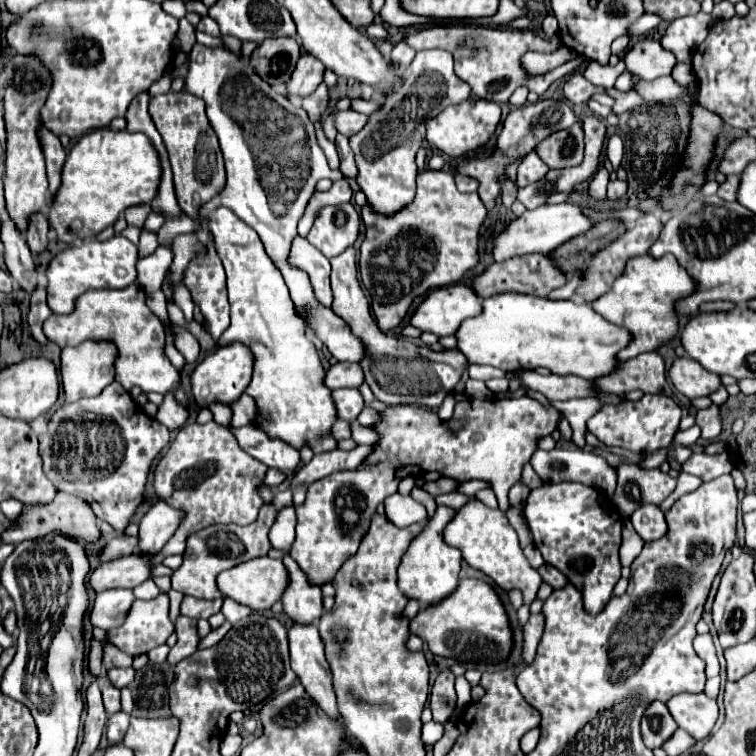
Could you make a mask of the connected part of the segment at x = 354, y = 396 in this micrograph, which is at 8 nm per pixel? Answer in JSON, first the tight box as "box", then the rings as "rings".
{"box":[333,389,365,421],"rings":[[[335,389],[333,397],[335,397],[335,405],[337,405],[337,415],[343,421],[357,419],[361,409],[365,407],[359,389]]]}

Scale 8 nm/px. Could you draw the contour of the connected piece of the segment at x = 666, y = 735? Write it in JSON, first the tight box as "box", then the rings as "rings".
{"box":[641,701,677,749],"rings":[[[655,701],[647,707],[643,721],[641,721],[641,733],[643,733],[643,741],[649,749],[661,747],[667,739],[671,739],[675,729],[677,729],[677,725],[675,725],[667,705]]]}

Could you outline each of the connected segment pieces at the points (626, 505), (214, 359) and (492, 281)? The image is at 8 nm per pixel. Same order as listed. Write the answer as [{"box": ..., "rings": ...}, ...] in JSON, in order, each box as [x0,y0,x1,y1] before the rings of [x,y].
[{"box":[613,465,677,515],"rings":[[[621,465],[617,475],[619,481],[613,501],[623,515],[631,515],[643,503],[659,505],[677,485],[667,473],[661,473],[659,469],[639,469],[637,465]]]},{"box":[191,343,255,407],"rings":[[[231,343],[231,345],[215,349],[195,367],[195,371],[191,375],[193,399],[201,407],[205,407],[211,401],[219,401],[223,405],[233,403],[247,389],[247,385],[251,381],[251,373],[253,373],[253,363],[255,363],[255,355],[251,355],[251,349],[247,349],[241,343]]]},{"box":[473,253,567,297],"rings":[[[529,253],[523,257],[511,257],[503,263],[493,263],[487,267],[483,275],[477,275],[473,279],[473,289],[477,291],[479,297],[491,297],[497,293],[527,293],[527,295],[537,295],[537,297],[547,297],[553,289],[563,287],[567,281],[565,273],[559,269],[559,265],[551,259],[551,255],[541,255],[541,253]]]}]

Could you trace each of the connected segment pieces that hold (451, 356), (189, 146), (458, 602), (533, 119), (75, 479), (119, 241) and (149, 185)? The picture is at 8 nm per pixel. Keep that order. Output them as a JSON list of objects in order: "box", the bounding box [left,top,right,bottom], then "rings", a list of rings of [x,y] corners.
[{"box":[331,247,467,407],"rings":[[[347,247],[345,253],[339,253],[331,259],[331,289],[333,289],[333,313],[345,319],[353,333],[365,343],[367,353],[361,361],[365,371],[365,381],[375,393],[375,397],[387,405],[423,405],[439,407],[443,399],[455,389],[461,379],[467,359],[457,349],[431,351],[427,347],[417,347],[413,343],[401,343],[401,339],[383,333],[371,317],[369,301],[357,281],[357,253],[353,247]]]},{"box":[149,91,225,217],"rings":[[[169,91],[165,95],[151,97],[149,113],[157,131],[163,137],[163,143],[169,153],[169,163],[173,169],[175,179],[175,193],[179,207],[185,215],[197,217],[203,203],[215,197],[225,185],[225,167],[223,167],[223,153],[219,149],[219,141],[211,123],[205,115],[203,99],[187,93],[187,91]]]},{"box":[409,579,513,663],"rings":[[[463,579],[447,601],[421,609],[409,629],[427,641],[433,655],[451,657],[461,663],[501,663],[513,651],[513,631],[503,601],[497,591],[481,579]]]},{"box":[457,99,577,209],"rings":[[[543,99],[543,101],[537,101],[535,105],[533,103],[527,103],[527,105],[521,105],[521,107],[515,107],[503,121],[503,129],[497,137],[497,143],[495,143],[495,149],[485,155],[485,157],[475,157],[475,159],[461,159],[457,163],[457,173],[461,175],[467,175],[467,177],[473,177],[477,179],[479,183],[479,197],[481,201],[485,203],[487,209],[493,209],[495,207],[495,201],[501,193],[501,177],[505,175],[507,167],[511,163],[515,163],[517,159],[525,157],[527,153],[531,153],[535,149],[535,145],[539,145],[539,141],[543,141],[545,137],[549,137],[551,133],[559,131],[559,129],[567,129],[571,127],[573,123],[577,123],[577,115],[573,113],[573,109],[563,103],[563,101],[555,101],[555,99]]]},{"box":[39,381,169,533],"rings":[[[115,381],[97,397],[79,399],[77,403],[69,403],[57,409],[49,419],[47,431],[39,435],[39,455],[43,459],[45,475],[59,491],[67,491],[87,499],[101,521],[109,521],[117,533],[123,533],[135,509],[143,501],[153,461],[169,445],[169,439],[169,429],[157,419],[141,413],[131,395]]]},{"box":[47,235,139,313],"rings":[[[115,235],[109,241],[91,241],[91,245],[81,247],[69,247],[63,253],[55,255],[47,269],[47,301],[53,313],[71,313],[75,309],[75,301],[79,295],[83,295],[87,289],[123,289],[137,279],[137,259],[139,249],[123,235]]]},{"box":[49,127,161,243],"rings":[[[109,127],[95,129],[91,133],[85,133],[67,155],[63,167],[63,183],[49,209],[49,225],[55,227],[55,231],[59,233],[59,241],[65,243],[75,243],[85,235],[97,235],[105,227],[111,227],[127,207],[151,203],[159,189],[159,181],[161,181],[159,153],[143,133],[113,131]]]}]

